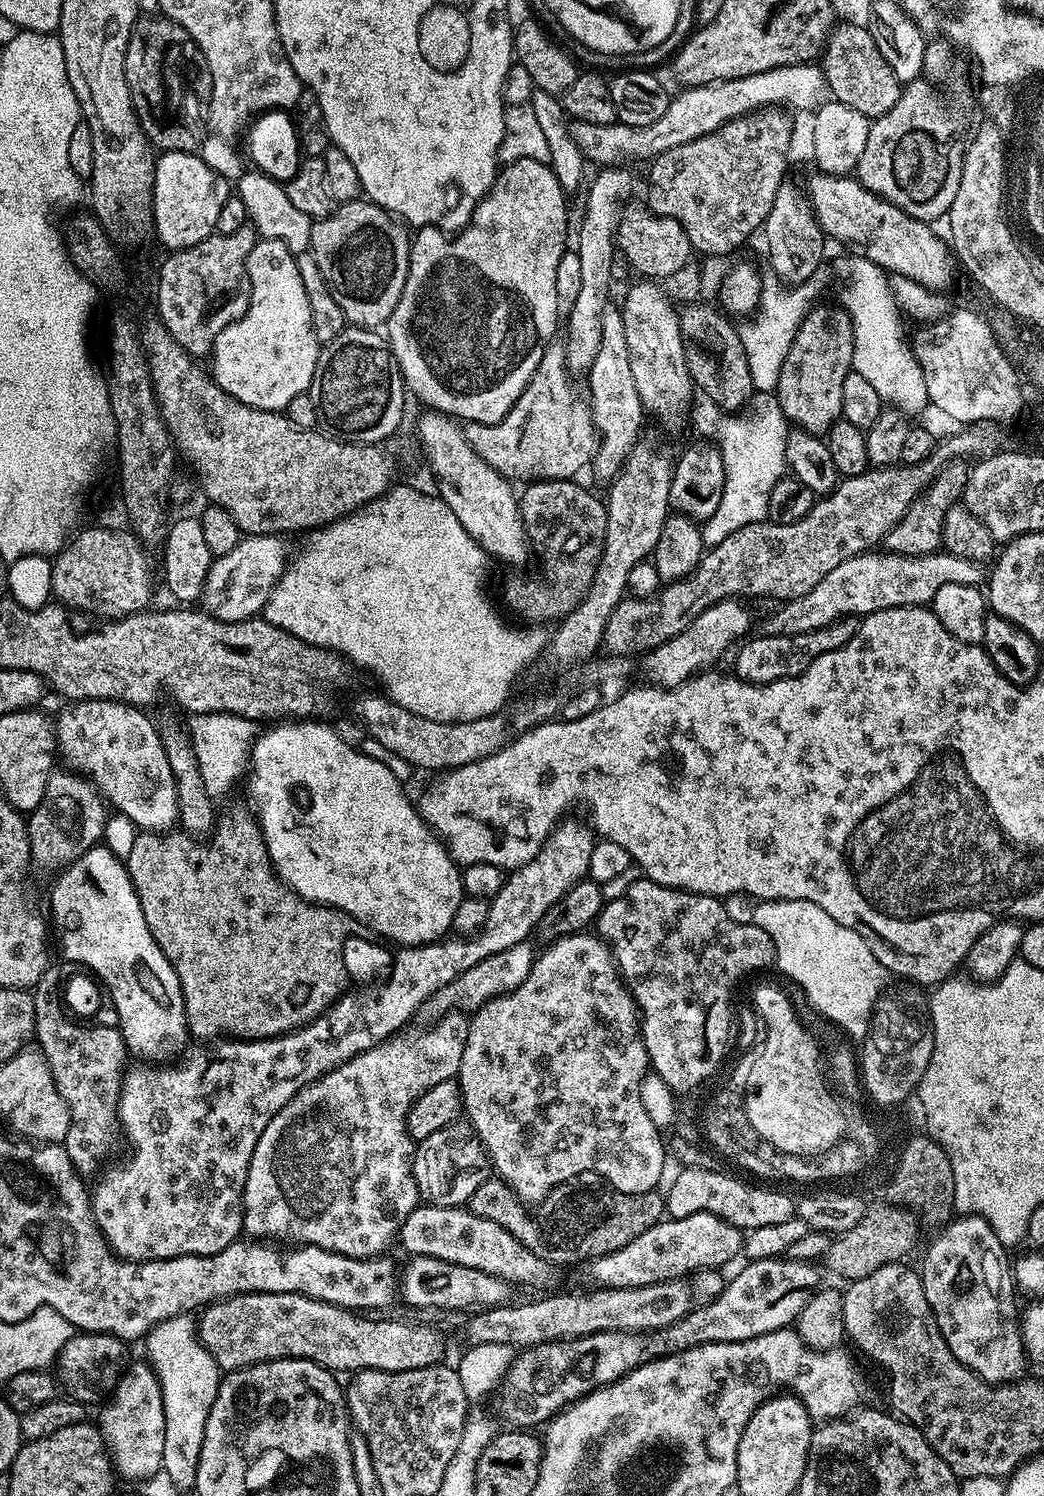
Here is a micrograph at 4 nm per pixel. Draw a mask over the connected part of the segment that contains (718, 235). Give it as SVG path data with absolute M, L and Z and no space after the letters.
M776 106L761 108L755 112L747 112L737 120L731 120L723 124L718 130L706 134L702 138L694 138L694 142L686 142L682 146L674 146L674 150L666 150L662 155L651 161L648 172L648 184L652 187L652 201L650 207L659 216L674 218L686 230L686 238L691 242L697 253L705 252L708 258L723 258L728 256L735 248L740 248L752 235L759 233L764 227L764 220L770 214L770 206L774 206L774 194L778 194L778 186L786 178L784 172L788 168L788 151L792 148L792 124L788 121L789 113Z

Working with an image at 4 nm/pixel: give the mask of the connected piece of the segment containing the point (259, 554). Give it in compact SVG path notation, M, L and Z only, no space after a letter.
M279 535L244 536L240 544L230 550L230 554L215 557L204 583L203 611L216 620L223 620L225 624L250 620L263 613L264 605L272 597L286 567L284 544L280 540L283 539Z

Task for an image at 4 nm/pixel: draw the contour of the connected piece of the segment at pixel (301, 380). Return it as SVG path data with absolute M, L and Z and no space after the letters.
M257 239L256 245L250 250L247 258L248 273L250 274L250 286L252 293L250 294L250 306L246 310L246 314L240 320L235 320L230 326L226 326L226 330L222 330L222 334L216 336L216 342L212 346L210 353L210 361L212 360L212 368L210 367L210 375L216 381L218 387L226 390L226 394L230 394L234 398L238 398L244 404L249 404L255 408L261 408L267 412L280 412L287 409L290 398L298 398L298 394L308 392L312 387L312 379L314 378L314 370L316 363L320 357L320 349L322 345L316 340L316 335L312 329L312 319L310 318L310 298L306 298L306 286L302 284L302 274L298 274L298 266L296 265L296 256L282 242L277 240Z

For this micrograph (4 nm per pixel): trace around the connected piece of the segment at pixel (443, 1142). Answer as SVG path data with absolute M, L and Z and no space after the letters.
M466 1120L444 1126L417 1143L412 1159L412 1173L421 1199L433 1207L461 1207L474 1190L488 1179L491 1161L484 1145Z

